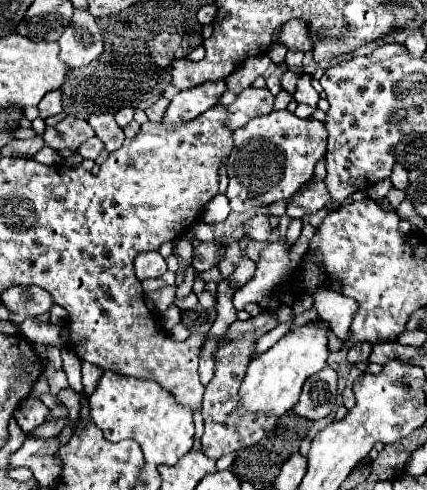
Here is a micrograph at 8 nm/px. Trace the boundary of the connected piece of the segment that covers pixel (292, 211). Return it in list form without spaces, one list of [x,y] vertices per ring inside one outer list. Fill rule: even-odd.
[[[315,182],[289,202],[287,216],[305,218],[305,216],[315,214],[317,210],[325,208],[327,202],[329,202],[329,192],[325,192],[325,182]]]

